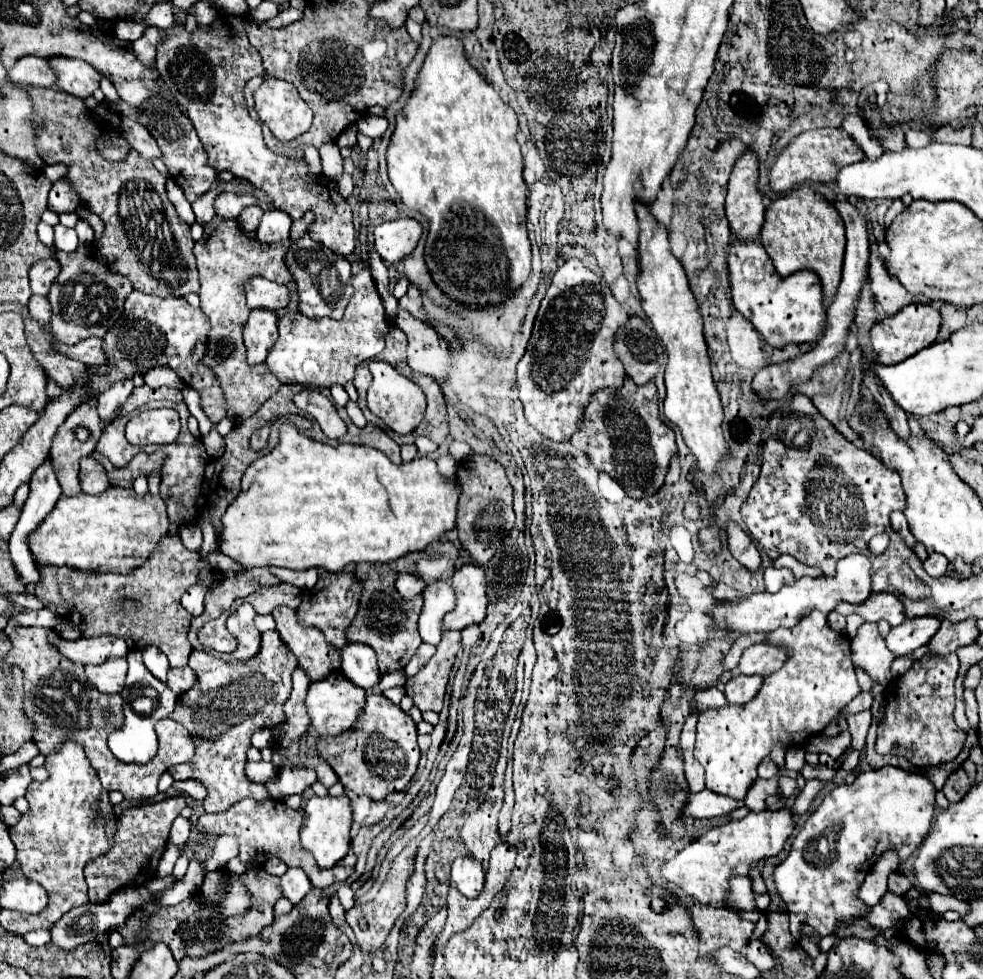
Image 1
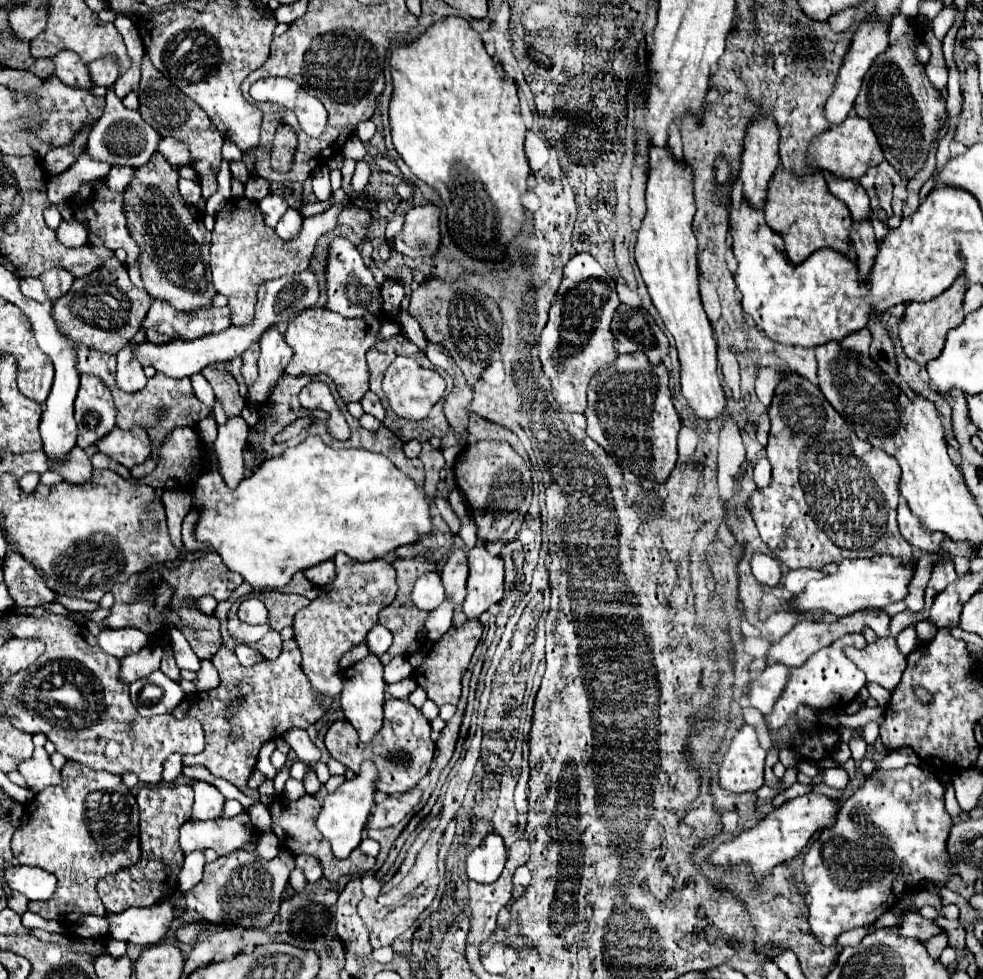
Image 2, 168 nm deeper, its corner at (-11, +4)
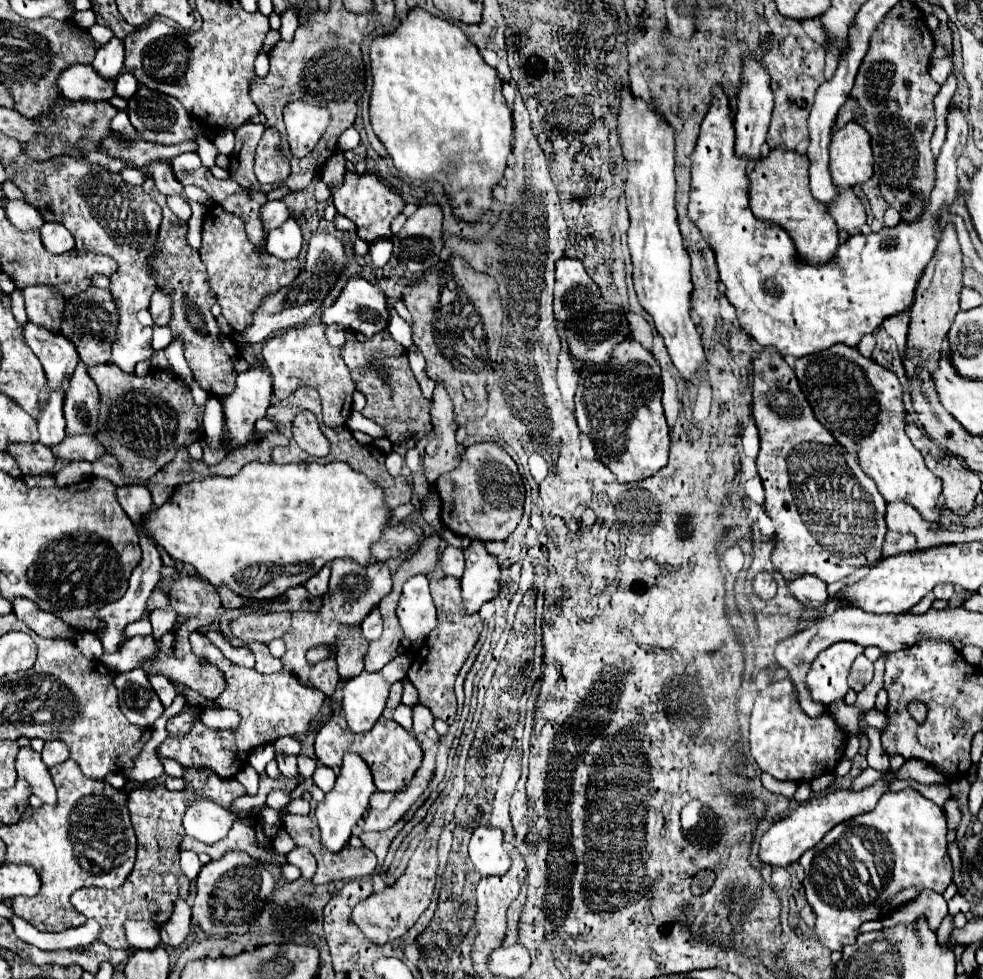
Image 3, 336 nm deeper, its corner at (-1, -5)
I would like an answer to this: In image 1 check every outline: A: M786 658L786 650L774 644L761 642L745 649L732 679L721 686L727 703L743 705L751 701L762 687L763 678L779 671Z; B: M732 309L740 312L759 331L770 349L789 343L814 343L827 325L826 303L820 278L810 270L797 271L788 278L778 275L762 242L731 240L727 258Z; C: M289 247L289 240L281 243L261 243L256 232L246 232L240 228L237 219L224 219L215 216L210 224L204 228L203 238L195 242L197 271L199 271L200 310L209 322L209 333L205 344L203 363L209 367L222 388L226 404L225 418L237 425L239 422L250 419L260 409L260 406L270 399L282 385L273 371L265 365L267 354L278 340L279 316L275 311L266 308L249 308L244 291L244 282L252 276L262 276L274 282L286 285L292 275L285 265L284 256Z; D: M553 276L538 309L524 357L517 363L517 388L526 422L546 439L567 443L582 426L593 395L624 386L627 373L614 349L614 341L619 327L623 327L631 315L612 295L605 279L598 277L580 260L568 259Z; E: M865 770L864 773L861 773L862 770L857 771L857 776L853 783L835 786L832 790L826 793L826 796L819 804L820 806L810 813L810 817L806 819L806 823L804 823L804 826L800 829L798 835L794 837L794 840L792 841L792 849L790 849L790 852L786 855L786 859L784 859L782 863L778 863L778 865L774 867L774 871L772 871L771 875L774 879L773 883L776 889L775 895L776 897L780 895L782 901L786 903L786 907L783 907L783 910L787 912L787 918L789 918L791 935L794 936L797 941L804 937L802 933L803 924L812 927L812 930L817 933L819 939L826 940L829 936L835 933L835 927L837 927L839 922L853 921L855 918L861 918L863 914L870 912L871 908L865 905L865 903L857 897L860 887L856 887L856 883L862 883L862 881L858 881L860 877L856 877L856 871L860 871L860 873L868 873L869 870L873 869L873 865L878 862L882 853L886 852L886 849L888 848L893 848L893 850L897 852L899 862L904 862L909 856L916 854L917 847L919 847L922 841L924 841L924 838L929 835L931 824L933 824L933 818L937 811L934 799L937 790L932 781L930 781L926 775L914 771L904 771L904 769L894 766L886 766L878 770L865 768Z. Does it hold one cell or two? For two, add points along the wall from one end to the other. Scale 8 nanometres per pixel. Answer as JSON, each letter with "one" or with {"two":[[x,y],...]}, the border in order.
{"A":{"two":[[735,670],[743,674],[758,674],[762,678]]},"B":"one","C":{"two":[[252,309],[248,313],[242,327],[246,360],[252,364],[264,363]]},"D":"one","E":"one"}

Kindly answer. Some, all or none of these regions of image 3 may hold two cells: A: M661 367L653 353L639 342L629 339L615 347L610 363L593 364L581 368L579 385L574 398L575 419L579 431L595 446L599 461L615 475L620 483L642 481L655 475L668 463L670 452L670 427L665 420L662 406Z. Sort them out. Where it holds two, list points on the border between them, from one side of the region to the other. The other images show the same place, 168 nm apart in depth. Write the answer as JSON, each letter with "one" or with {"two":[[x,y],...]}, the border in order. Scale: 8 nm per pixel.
{"A":"one"}

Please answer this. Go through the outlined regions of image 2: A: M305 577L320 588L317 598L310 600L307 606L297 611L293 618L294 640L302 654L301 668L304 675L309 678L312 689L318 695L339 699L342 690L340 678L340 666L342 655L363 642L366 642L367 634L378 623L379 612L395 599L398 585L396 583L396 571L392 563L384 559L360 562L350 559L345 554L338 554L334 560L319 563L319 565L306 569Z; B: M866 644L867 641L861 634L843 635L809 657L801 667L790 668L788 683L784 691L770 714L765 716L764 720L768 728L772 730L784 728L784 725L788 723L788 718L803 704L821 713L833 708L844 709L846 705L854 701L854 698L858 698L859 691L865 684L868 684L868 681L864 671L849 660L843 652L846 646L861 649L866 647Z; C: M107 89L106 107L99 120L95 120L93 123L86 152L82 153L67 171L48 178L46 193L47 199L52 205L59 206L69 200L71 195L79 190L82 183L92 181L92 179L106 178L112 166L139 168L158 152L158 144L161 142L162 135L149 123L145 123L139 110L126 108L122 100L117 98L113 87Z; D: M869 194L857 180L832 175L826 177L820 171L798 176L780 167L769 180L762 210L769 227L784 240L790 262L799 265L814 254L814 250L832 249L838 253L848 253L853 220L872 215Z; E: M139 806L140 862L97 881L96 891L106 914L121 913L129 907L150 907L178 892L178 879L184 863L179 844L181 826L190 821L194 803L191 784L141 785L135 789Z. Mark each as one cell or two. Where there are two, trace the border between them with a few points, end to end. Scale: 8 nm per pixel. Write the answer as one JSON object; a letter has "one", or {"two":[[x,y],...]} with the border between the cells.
{"A":{"two":[[334,560],[335,578],[320,588]]},"B":"one","C":{"two":[[86,152],[89,157],[105,160],[112,165]]},"D":{"two":[[826,177],[826,188],[845,205],[852,220]]},"E":"one"}

